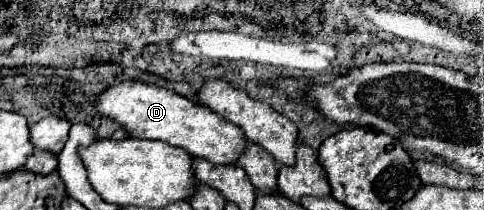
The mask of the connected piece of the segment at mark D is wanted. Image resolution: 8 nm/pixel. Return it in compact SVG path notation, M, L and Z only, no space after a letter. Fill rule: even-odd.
M122 81L106 87L98 99L96 109L102 117L116 121L130 137L142 139L160 139L174 147L182 147L190 151L194 157L202 157L214 165L236 163L240 153L244 151L244 133L236 125L224 121L208 107L202 107L170 89L140 83L140 81Z

